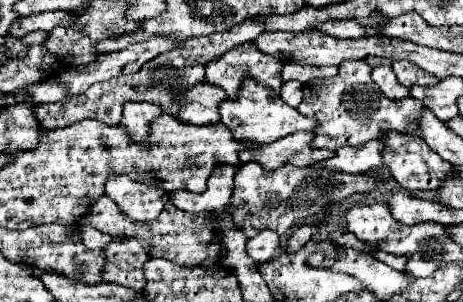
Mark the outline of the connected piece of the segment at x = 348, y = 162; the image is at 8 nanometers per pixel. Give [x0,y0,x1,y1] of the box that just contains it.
[322,139,382,173]

